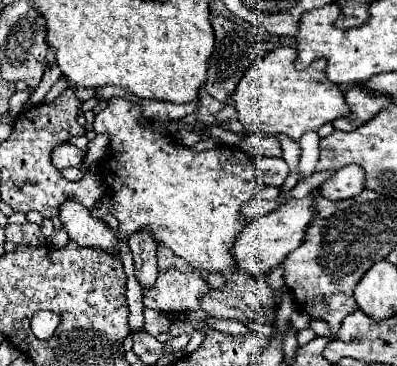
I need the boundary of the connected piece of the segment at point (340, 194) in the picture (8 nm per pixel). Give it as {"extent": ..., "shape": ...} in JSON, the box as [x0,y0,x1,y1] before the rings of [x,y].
{"extent":[322,165,364,201],"shape":[[[346,165],[338,173],[334,173],[330,179],[326,179],[322,185],[322,197],[330,201],[338,199],[350,199],[354,195],[360,195],[364,191],[364,175],[360,167]]]}

